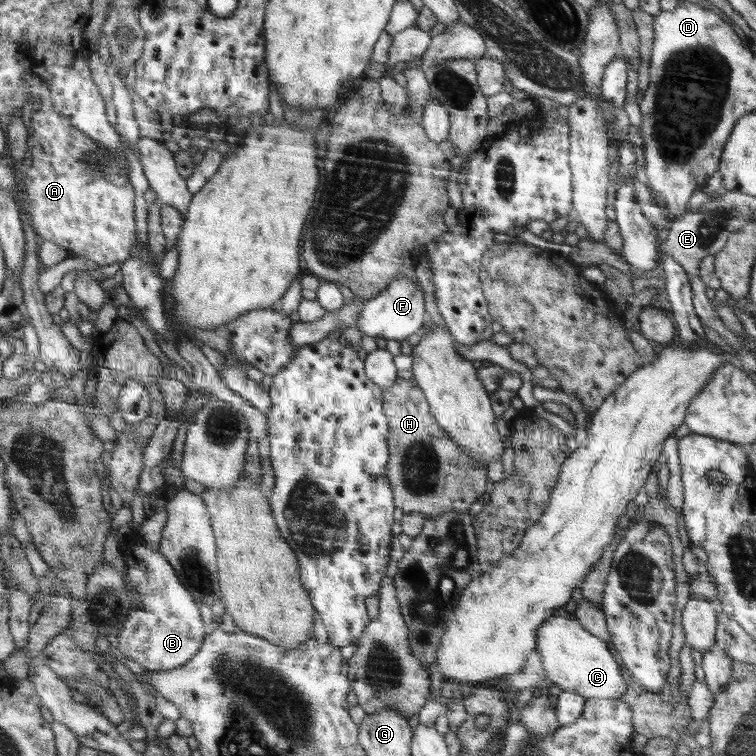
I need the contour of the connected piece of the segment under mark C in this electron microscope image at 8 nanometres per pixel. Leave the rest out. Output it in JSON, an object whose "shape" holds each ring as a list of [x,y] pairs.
{"shape":[[[555,609],[536,631],[535,652],[540,656],[542,668],[553,685],[563,692],[570,692],[588,698],[611,700],[619,698],[626,692],[620,668],[608,646],[582,627],[580,621],[570,615],[566,609]]]}

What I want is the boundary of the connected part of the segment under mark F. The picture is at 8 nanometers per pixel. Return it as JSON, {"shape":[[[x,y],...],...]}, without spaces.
{"shape":[[[400,276],[388,284],[386,290],[368,299],[356,317],[356,328],[361,331],[361,336],[372,338],[385,338],[386,340],[402,341],[418,332],[427,318],[424,291],[417,282],[412,282],[408,276]]]}

